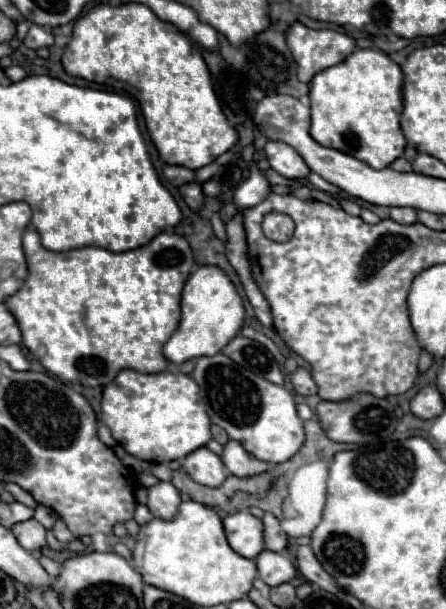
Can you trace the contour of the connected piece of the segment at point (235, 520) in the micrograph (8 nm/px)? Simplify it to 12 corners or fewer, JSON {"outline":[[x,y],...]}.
{"outline":[[251,512],[223,520],[229,546],[257,558],[263,546],[263,520]]}

